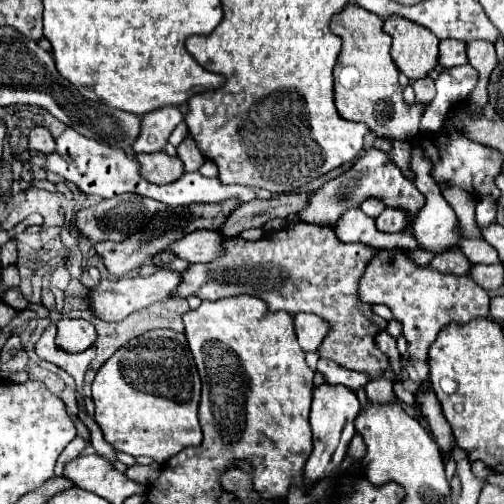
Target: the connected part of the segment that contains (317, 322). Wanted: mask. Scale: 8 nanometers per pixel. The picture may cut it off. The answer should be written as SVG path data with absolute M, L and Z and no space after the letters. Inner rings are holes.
M312 313L294 315L294 325L296 325L298 343L306 353L316 351L330 331L330 323Z

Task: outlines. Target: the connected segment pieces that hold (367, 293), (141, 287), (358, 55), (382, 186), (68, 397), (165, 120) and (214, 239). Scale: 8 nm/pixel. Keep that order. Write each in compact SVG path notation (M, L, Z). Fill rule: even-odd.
M398 249L378 251L378 255L368 263L360 279L358 297L362 297L364 303L384 303L392 309L394 319L398 319L404 325L404 337L410 343L408 351L414 359L426 357L430 343L436 339L438 331L444 325L452 321L468 323L476 317L488 317L490 305L488 293L482 287L478 287L470 277L444 275L432 271L430 267L416 267L408 259L408 255Z
M160 267L156 273L142 277L122 277L112 281L100 281L100 285L90 293L90 309L96 313L96 317L106 321L122 321L126 315L138 309L146 309L146 305L154 305L154 301L168 301L172 299L174 289L182 283L182 273L172 271L166 267Z
M348 5L332 17L330 29L342 37L342 51L334 67L334 101L338 113L348 121L366 123L378 137L412 141L420 133L418 125L424 105L408 107L402 99L398 67L390 57L392 37L384 31L384 19L360 5Z
M370 149L362 157L356 159L356 163L350 167L350 171L324 183L318 191L314 191L306 209L302 209L298 217L302 221L308 221L308 223L332 227L344 211L348 211L354 205L360 205L366 197L378 197L388 207L400 207L410 215L410 219L414 219L418 209L424 205L424 195L414 187L414 183L410 183L400 173L400 169L394 165L394 161L378 149Z
M66 387L64 393L62 393L62 401L66 403L68 413L72 413L74 419L78 419L78 405L76 405L76 395L74 395L74 391L70 391L70 389Z
M158 109L142 117L142 131L134 143L136 153L154 153L162 151L168 145L170 133L182 121L180 109Z
M194 231L170 245L170 251L190 263L210 263L224 253L224 243L228 237L222 237L218 231Z

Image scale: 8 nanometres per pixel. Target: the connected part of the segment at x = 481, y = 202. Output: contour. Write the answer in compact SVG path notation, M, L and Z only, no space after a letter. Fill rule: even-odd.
M480 197L476 203L476 225L480 229L496 223L496 201L492 197Z

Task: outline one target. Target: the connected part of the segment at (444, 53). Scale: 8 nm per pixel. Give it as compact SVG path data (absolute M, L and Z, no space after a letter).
M444 39L440 41L440 65L450 69L456 65L468 63L466 57L466 43L458 41L458 39Z

